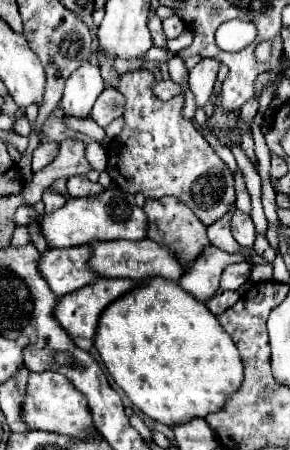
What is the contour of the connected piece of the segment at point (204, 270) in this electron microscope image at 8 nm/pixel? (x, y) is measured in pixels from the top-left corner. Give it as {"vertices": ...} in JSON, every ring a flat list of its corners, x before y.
{"vertices":[[207,246,201,252,201,256,197,256,197,260,183,274,183,278,179,280,179,286,185,292,189,292,193,298,197,298,199,302,207,302,209,296,213,296,213,292,217,292,217,288,219,288,221,272,229,264,235,264,241,260,243,260,243,256,239,252,229,254,215,246]]}

